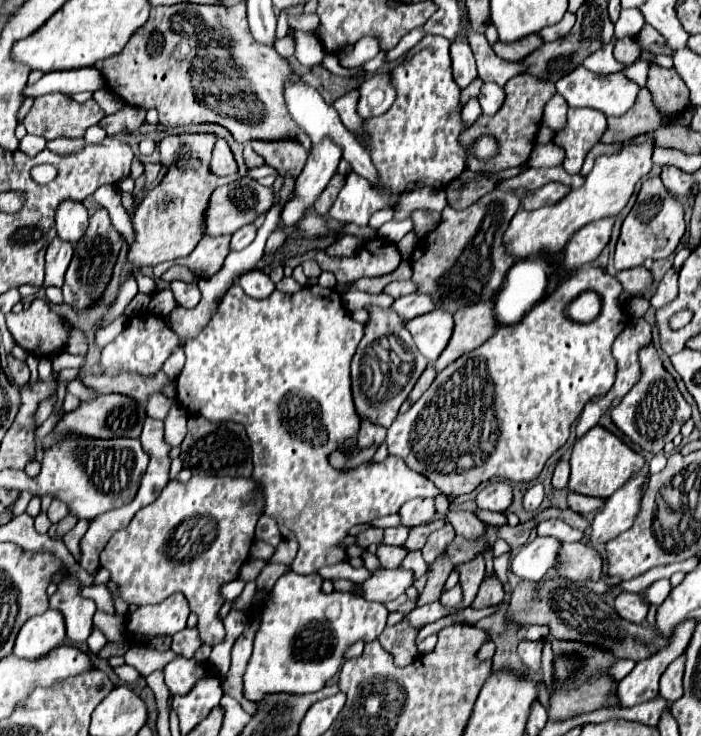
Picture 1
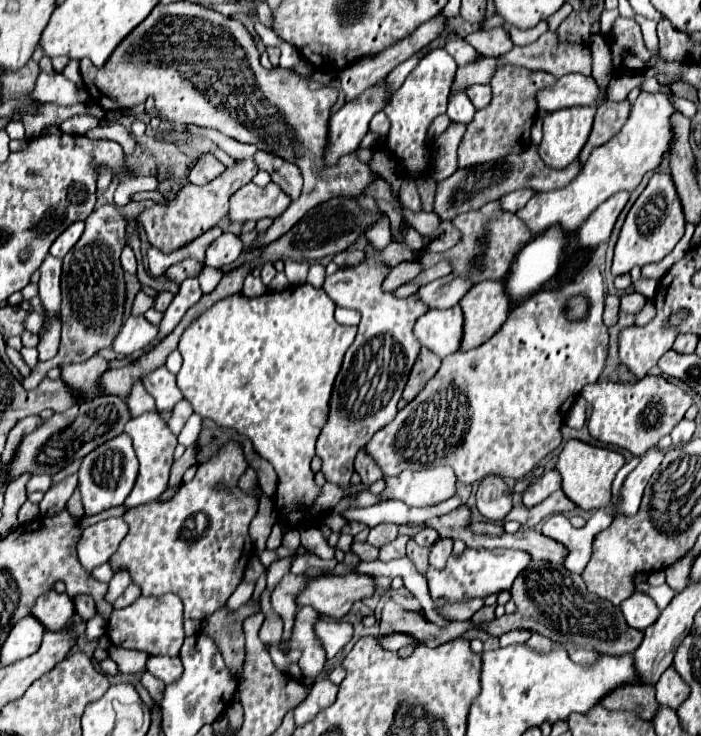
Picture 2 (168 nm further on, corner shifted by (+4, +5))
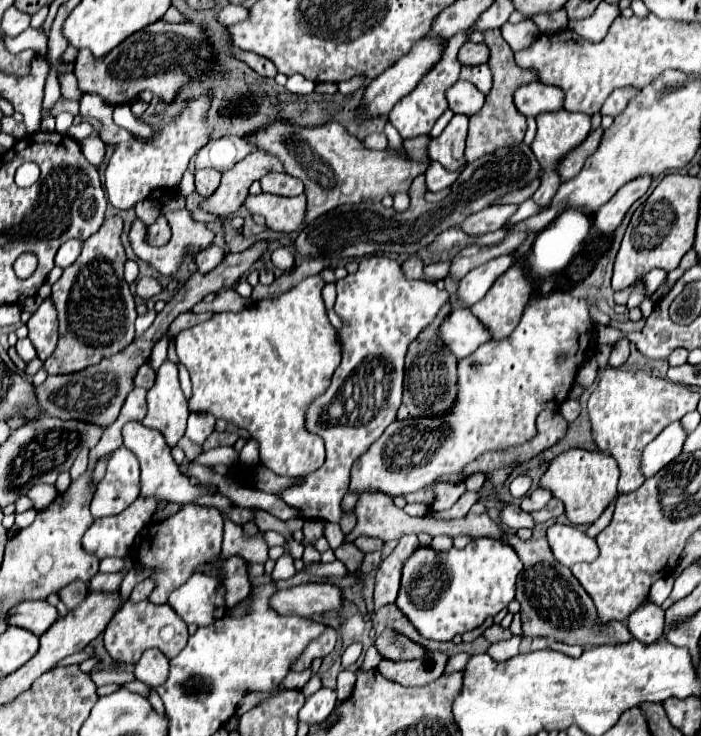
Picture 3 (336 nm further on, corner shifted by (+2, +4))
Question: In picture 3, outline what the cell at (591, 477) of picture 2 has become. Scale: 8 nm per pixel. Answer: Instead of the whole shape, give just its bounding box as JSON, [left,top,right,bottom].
[541,449,619,525]

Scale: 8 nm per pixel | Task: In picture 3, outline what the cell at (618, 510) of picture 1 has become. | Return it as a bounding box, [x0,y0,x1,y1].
[641,421,685,479]

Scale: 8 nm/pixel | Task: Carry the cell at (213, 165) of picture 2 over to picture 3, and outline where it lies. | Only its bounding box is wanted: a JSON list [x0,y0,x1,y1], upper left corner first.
[195,169,221,197]

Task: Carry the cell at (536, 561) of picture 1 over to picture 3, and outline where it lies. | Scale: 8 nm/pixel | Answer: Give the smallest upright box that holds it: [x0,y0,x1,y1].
[397,539,523,641]

